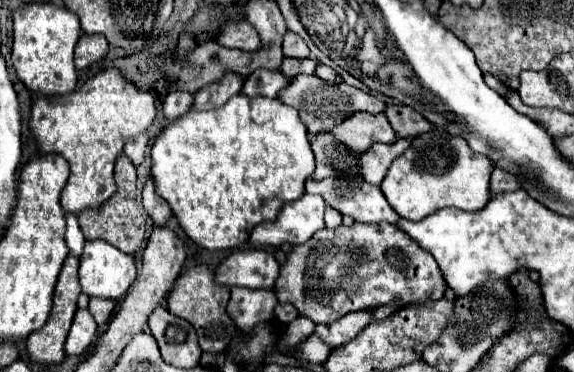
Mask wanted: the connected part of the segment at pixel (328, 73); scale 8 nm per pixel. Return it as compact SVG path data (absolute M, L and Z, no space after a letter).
M317 64L317 70L315 70L315 76L319 76L321 80L325 80L325 82L343 82L343 78L333 70L333 68L329 68L329 66L325 66L325 64Z

